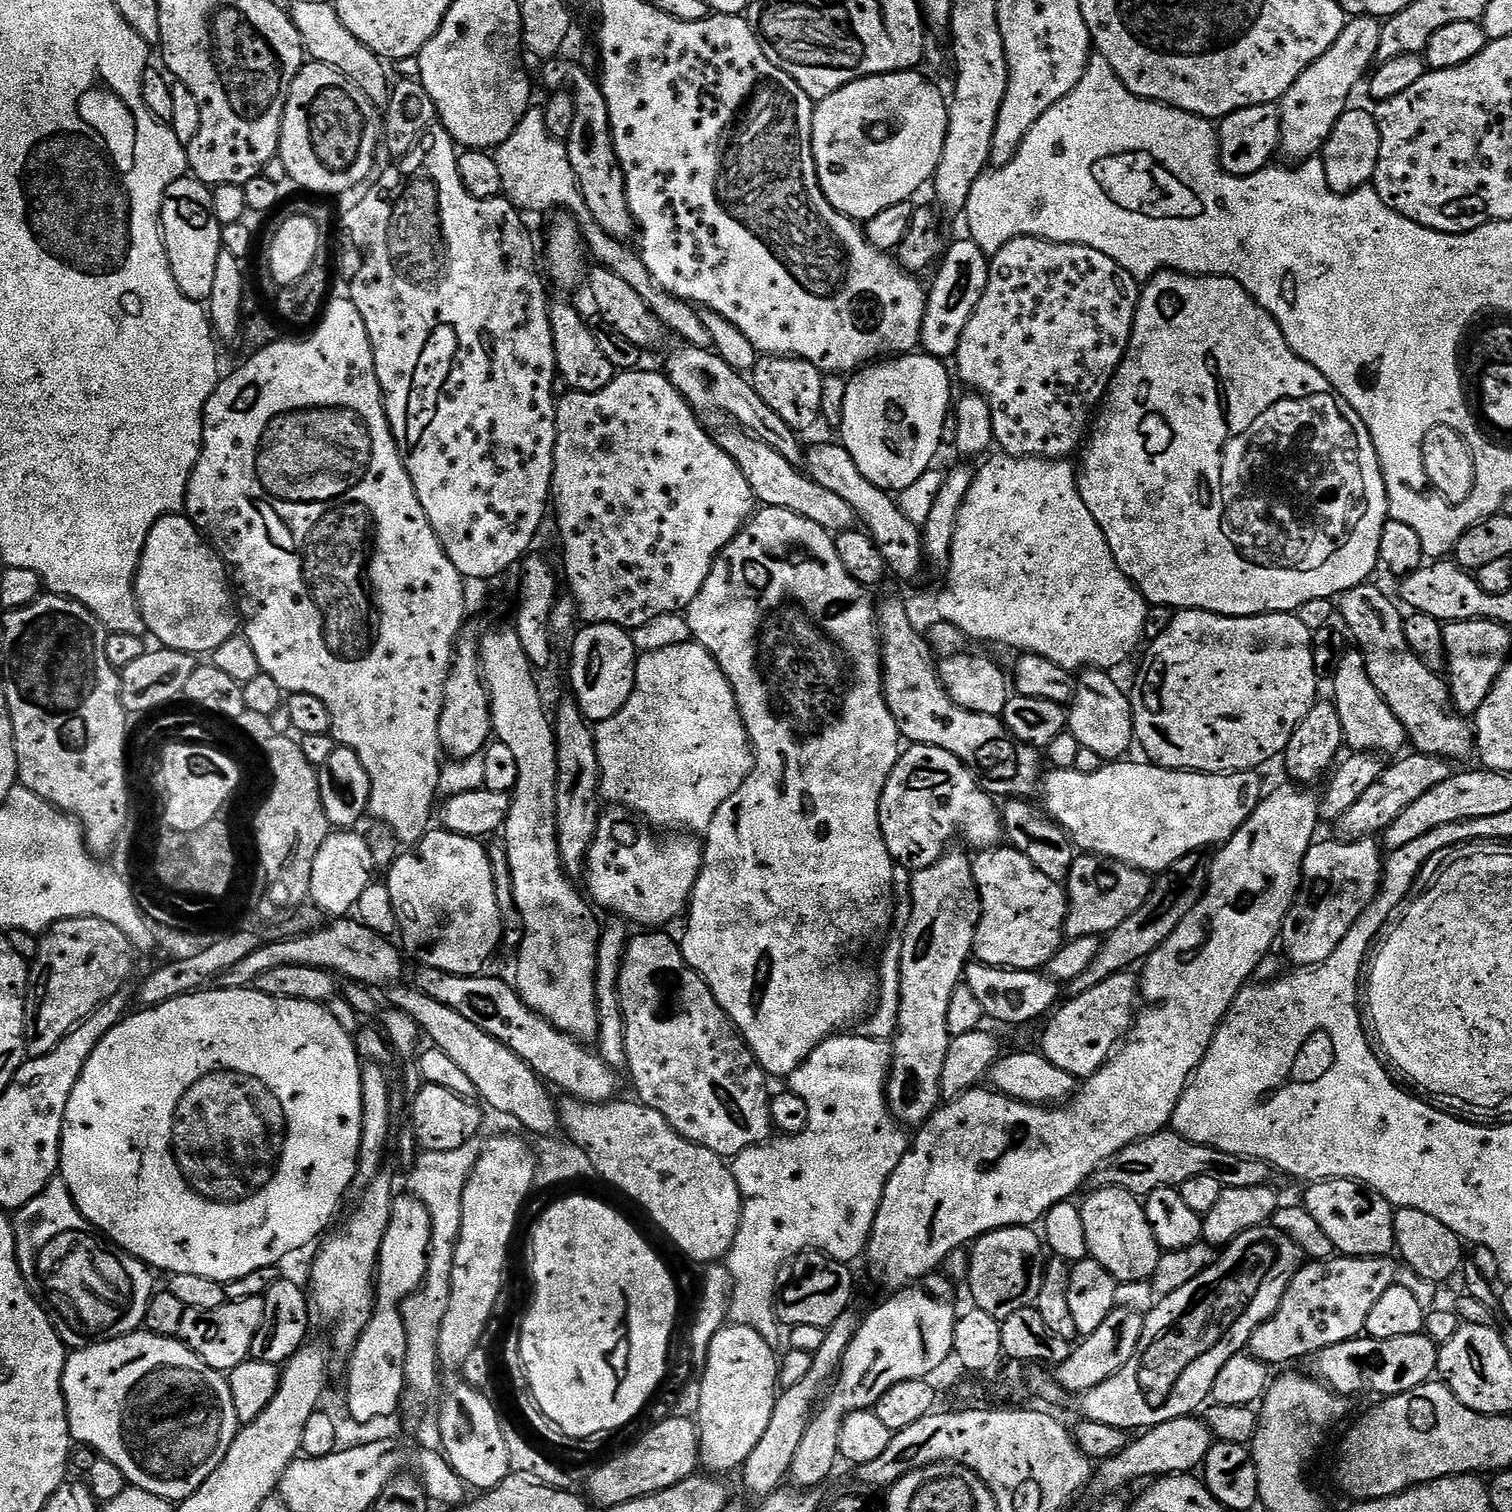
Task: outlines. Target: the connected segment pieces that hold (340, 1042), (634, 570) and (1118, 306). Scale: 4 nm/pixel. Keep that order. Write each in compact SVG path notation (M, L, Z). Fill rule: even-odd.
M212 986L207 990L197 990L189 992L187 996L167 1000L156 1008L145 1007L140 1011L144 1012L136 1012L133 1016L125 1015L120 1023L115 1024L110 1030L110 1034L106 1034L106 1038L102 1038L102 1042L98 1042L94 1054L90 1054L90 1058L70 1094L70 1102L66 1102L66 1114L60 1135L58 1176L59 1179L66 1182L68 1192L72 1195L77 1210L95 1226L97 1232L107 1236L124 1252L129 1252L131 1256L136 1257L143 1264L147 1264L149 1269L161 1268L164 1274L173 1276L199 1274L201 1278L210 1278L223 1285L229 1284L231 1280L246 1278L246 1274L254 1274L263 1268L279 1265L279 1260L286 1259L291 1252L306 1247L311 1240L319 1241L325 1235L324 1227L335 1216L336 1210L340 1206L340 1199L347 1194L348 1187L353 1187L356 1179L356 1159L360 1152L362 1082L360 1081L361 1058L355 1050L353 1037L346 1030L342 1030L342 1026L338 1026L338 1022L324 1004L302 1002L294 998L270 998L266 994L256 991L255 987L221 988Z
M624 370L624 371L621 371L621 372L620 372L620 373L619 373L619 374L618 374L618 375L617 375L617 376L616 376L616 377L615 377L615 378L614 378L614 379L612 379L612 381L611 381L611 382L610 382L610 386L606 386L606 387L605 387L605 388L603 388L603 389L602 389L602 390L598 390L598 391L597 391L597 392L574 392L574 391L571 391L571 390L568 390L568 391L565 391L565 393L566 393L566 394L565 394L565 396L564 396L564 397L563 397L563 396L562 396L562 395L561 395L561 396L560 396L560 397L559 397L559 399L557 399L557 401L556 401L556 445L555 445L555 446L554 446L554 466L553 466L553 467L552 467L552 490L551 490L551 493L550 493L550 504L551 504L551 507L552 507L552 508L553 508L553 509L554 509L554 512L555 512L555 508L556 508L556 528L557 528L557 530L558 530L558 531L560 531L560 544L561 544L561 546L562 546L562 547L564 547L564 576L565 576L565 578L566 578L566 579L568 579L568 588L569 588L569 590L570 590L570 591L572 591L572 592L569 592L569 593L570 593L570 596L571 596L571 599L573 599L573 600L575 600L575 602L576 602L576 611L577 611L577 613L578 613L578 616L579 616L579 619L580 619L580 620L581 620L581 621L583 621L583 620L584 620L584 621L583 621L583 623L584 623L584 624L585 624L585 625L590 625L590 624L613 624L613 625L614 625L614 626L618 626L618 627L619 627L619 628L627 628L627 629L629 629L629 630L631 630L631 629L634 629L634 628L637 628L637 627L638 627L638 626L642 626L642 622L650 622L650 618L658 618L658 614L670 614L670 613L671 613L671 612L678 612L678 613L683 613L683 612L684 612L684 611L685 611L685 610L686 610L686 609L688 609L688 607L689 607L689 606L690 606L690 602L694 602L694 598L698 598L698 590L702 590L702 586L703 586L703 585L704 585L704 583L705 583L705 582L706 582L706 578L707 578L707 577L708 577L708 575L709 575L709 574L710 574L710 570L711 570L711 569L712 569L712 567L713 567L713 566L714 566L714 562L715 562L715 561L716 561L716 555L717 555L717 554L719 554L719 552L720 552L720 551L722 551L722 550L723 550L723 548L725 548L725 546L727 546L727 545L728 545L728 544L729 544L729 543L730 543L730 542L731 542L731 540L733 540L733 538L734 538L734 537L736 537L736 535L738 535L738 534L739 534L739 533L740 533L740 529L741 529L741 528L743 528L743 527L744 527L744 525L745 525L745 524L747 524L747 523L748 523L748 521L749 521L749 519L750 519L750 517L751 517L751 516L752 516L752 515L753 515L753 512L754 512L754 507L753 507L753 508L752 508L752 504L753 504L753 505L754 505L754 497L753 497L753 495L752 495L752 491L751 491L751 490L750 490L750 486L749 486L749 485L748 485L748 483L747 483L747 482L746 482L746 478L742 478L742 470L738 470L738 466L737 466L737 465L736 465L736 463L735 463L735 462L734 462L734 458L730 458L730 454L726 454L726 453L725 453L725 452L723 452L723 450L721 450L721 449L720 449L720 447L719 447L719 446L717 446L717 444L716 444L716 441L715 441L715 439L713 439L713 437L712 437L712 436L711 436L711 435L710 435L710 432L709 432L709 436L708 436L708 432L707 432L707 430L706 430L706 429L704 429L704 428L703 428L703 426L702 426L702 425L700 425L700 424L699 424L699 422L698 422L698 421L696 421L696 419L698 419L698 416L697 416L697 413L696 413L696 412L695 412L695 411L694 411L694 409L692 409L692 407L690 407L690 406L689 406L689 404L688 404L688 402L687 402L687 401L686 401L686 400L684 400L684 399L683 399L683 398L682 398L682 394L678 394L678 390L677 390L677 389L676 389L676 388L675 388L675 386L673 386L673 384L672 384L672 381L671 381L671 380L669 380L669 379L668 379L668 377L667 377L667 375L665 375L665 373L664 373L664 372L663 372L663 371L660 371L660 372L640 372L640 371L641 371L641 370Z
M1019 236L998 254L990 258L988 265L988 281L986 290L982 290L982 298L978 306L970 314L970 322L966 322L966 330L962 330L962 338L958 342L958 350L954 357L956 372L960 380L969 389L975 390L984 397L990 406L992 415L992 434L995 443L1000 444L999 451L1006 456L1034 456L1046 460L1062 460L1071 457L1071 452L1081 447L1086 433L1090 428L1090 421L1103 401L1108 390L1108 383L1116 372L1116 367L1122 362L1124 352L1128 348L1128 339L1132 337L1132 323L1136 317L1136 306L1140 303L1141 285L1118 262L1106 258L1098 250L1090 250L1090 246L1077 244L1055 244L1049 240L1040 240L1036 236Z

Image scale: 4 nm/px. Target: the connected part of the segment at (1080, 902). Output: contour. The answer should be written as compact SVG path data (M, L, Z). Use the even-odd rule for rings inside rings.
M1080 854L1072 861L1072 869L1068 872L1066 895L1068 913L1064 919L1064 935L1068 940L1077 940L1094 936L1103 938L1114 931L1138 906L1146 902L1152 893L1153 877L1140 872L1129 864L1117 860L1108 860L1105 856Z

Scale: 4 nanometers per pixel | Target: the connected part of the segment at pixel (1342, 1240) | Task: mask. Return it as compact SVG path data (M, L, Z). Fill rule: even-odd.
M1317 1180L1307 1185L1303 1207L1322 1226L1322 1234L1330 1238L1333 1249L1341 1256L1393 1255L1396 1247L1394 1218L1396 1213L1386 1198L1354 1180Z

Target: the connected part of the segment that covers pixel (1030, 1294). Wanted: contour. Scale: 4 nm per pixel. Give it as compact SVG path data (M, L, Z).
M1017 1226L987 1232L977 1238L967 1253L966 1285L972 1295L971 1303L998 1321L1003 1322L1010 1314L1029 1307L1040 1292L1046 1264L1043 1259L1040 1261L1041 1237L1032 1231L1031 1227Z

